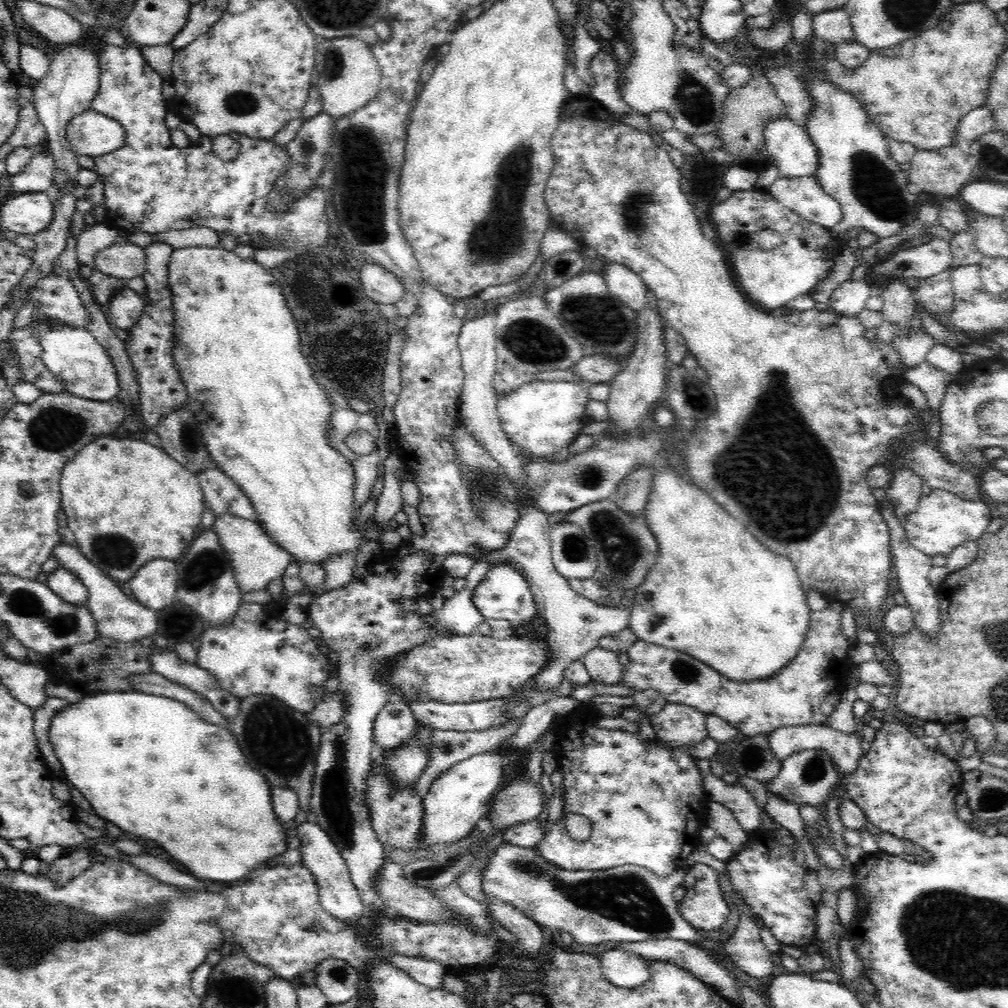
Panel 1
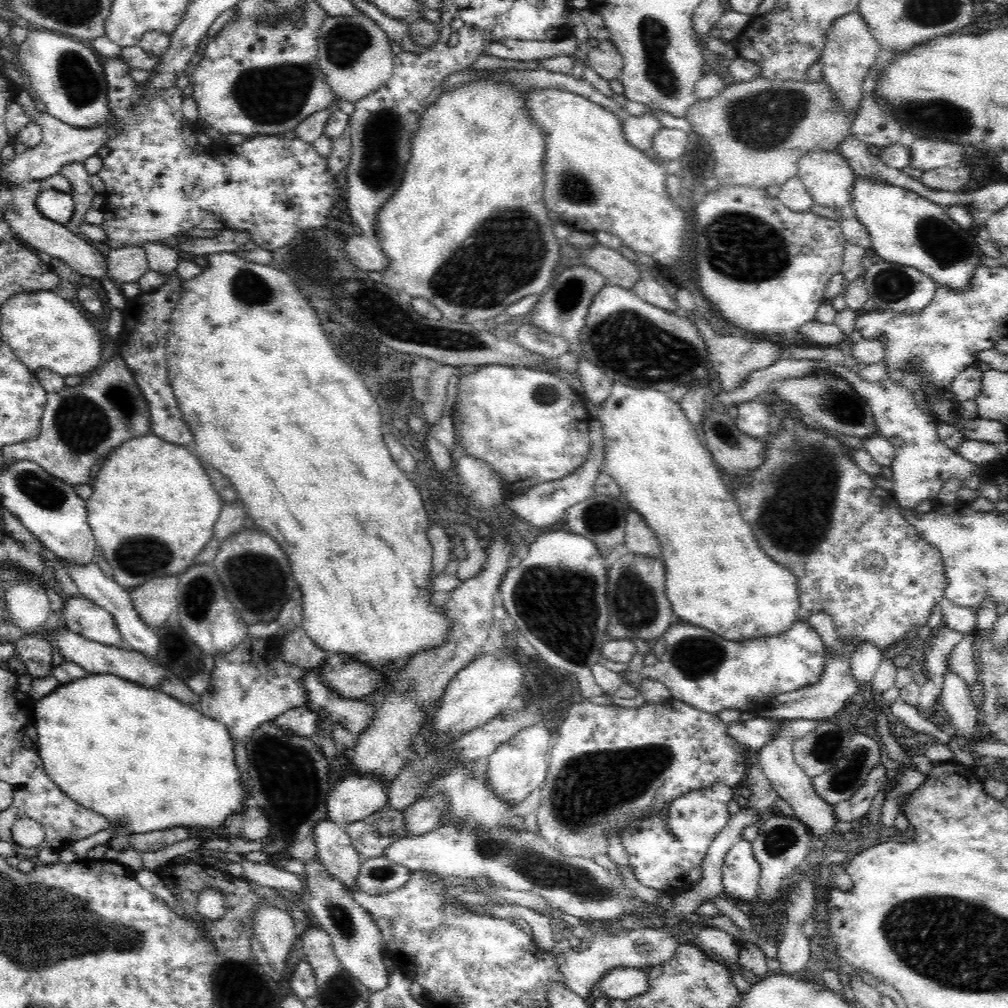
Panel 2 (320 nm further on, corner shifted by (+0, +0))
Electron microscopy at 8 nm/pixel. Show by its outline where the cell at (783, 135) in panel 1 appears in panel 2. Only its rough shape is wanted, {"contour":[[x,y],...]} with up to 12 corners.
{"contour":[[812,150],[797,176],[815,204],[851,212],[855,173],[838,151]]}

